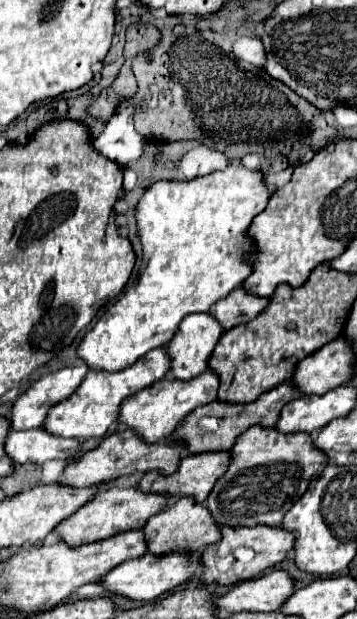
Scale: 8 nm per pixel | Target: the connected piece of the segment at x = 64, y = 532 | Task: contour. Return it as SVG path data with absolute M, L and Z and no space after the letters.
M109 486L105 490L99 490L93 500L89 500L83 508L79 508L71 518L63 520L55 530L61 534L63 542L69 546L79 546L95 540L105 540L111 538L119 532L135 530L135 528L145 528L145 522L165 510L169 502L169 494L153 494L153 492L141 492L139 488L119 488L119 486Z

